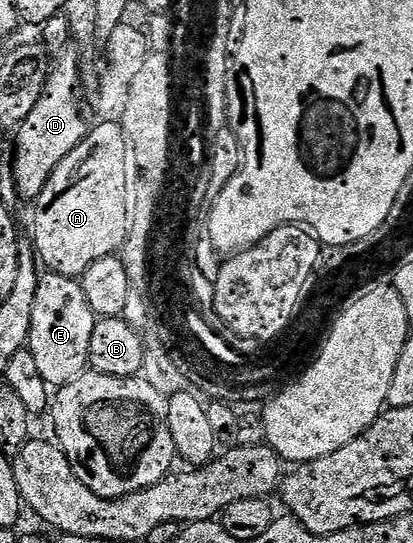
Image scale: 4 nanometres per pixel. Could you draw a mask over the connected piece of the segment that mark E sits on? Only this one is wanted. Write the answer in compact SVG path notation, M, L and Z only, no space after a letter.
M46 271L35 290L27 348L35 358L39 374L49 386L69 384L90 367L91 336L99 317L88 304L80 279Z

